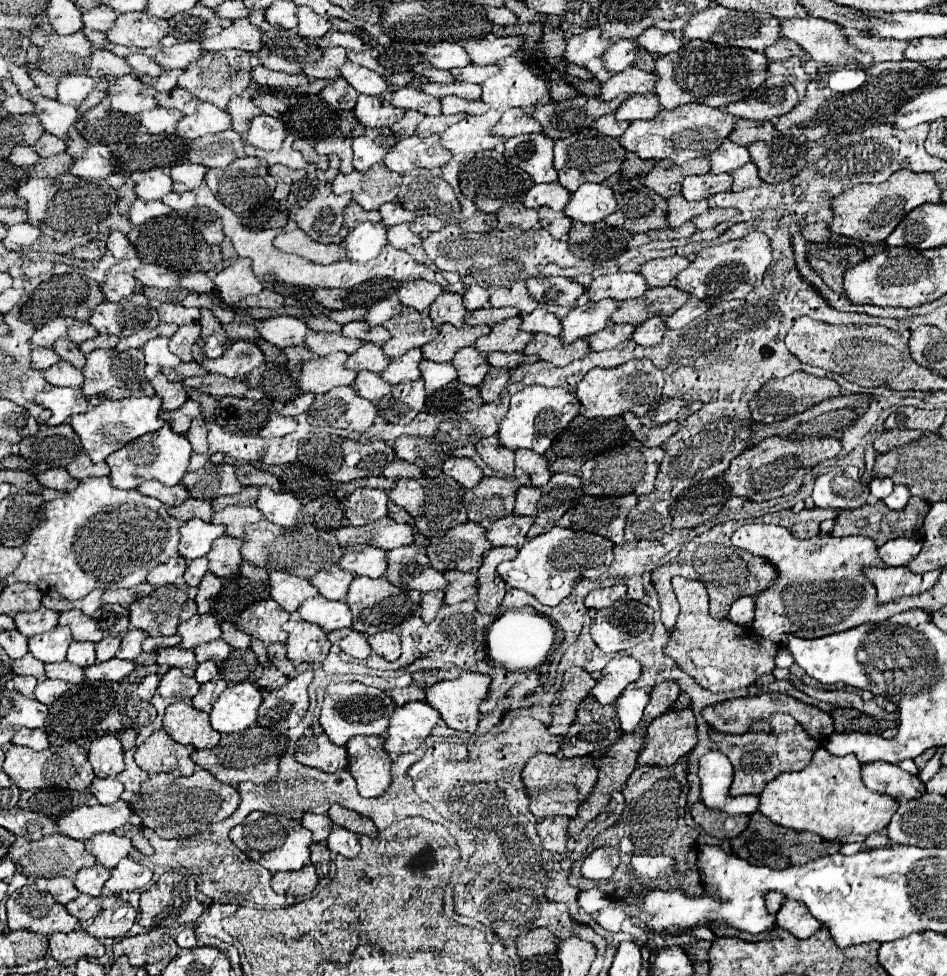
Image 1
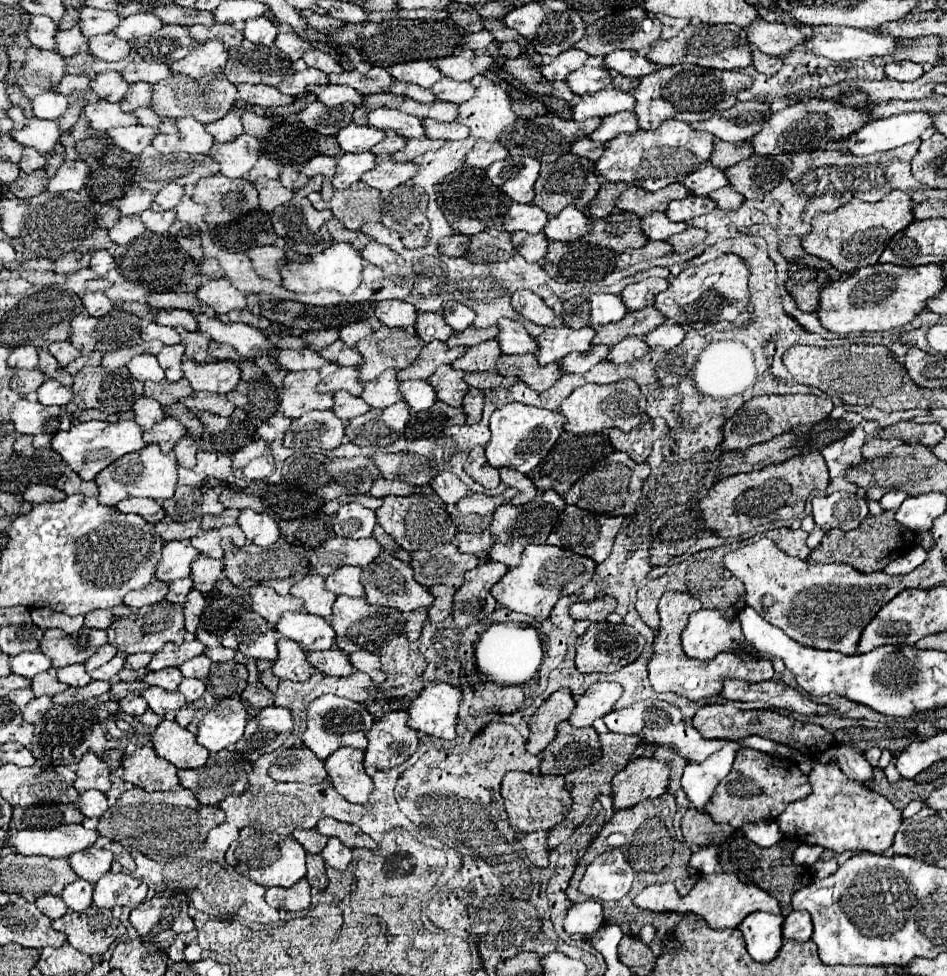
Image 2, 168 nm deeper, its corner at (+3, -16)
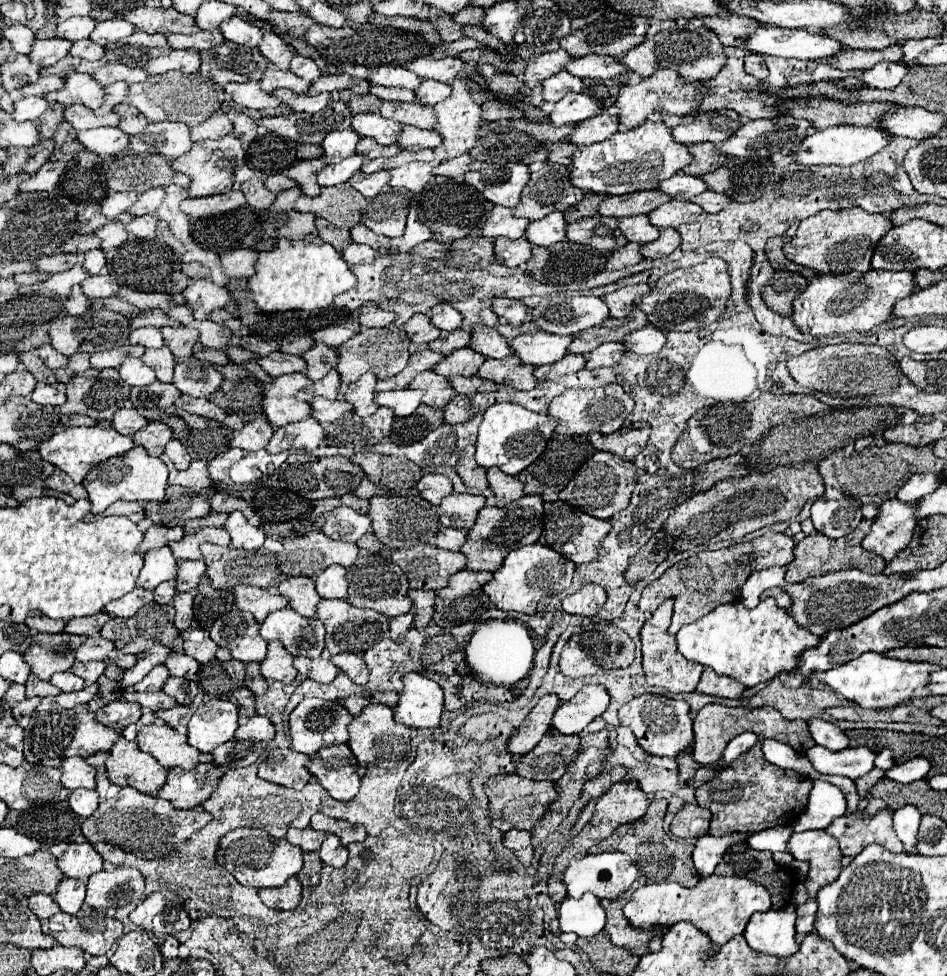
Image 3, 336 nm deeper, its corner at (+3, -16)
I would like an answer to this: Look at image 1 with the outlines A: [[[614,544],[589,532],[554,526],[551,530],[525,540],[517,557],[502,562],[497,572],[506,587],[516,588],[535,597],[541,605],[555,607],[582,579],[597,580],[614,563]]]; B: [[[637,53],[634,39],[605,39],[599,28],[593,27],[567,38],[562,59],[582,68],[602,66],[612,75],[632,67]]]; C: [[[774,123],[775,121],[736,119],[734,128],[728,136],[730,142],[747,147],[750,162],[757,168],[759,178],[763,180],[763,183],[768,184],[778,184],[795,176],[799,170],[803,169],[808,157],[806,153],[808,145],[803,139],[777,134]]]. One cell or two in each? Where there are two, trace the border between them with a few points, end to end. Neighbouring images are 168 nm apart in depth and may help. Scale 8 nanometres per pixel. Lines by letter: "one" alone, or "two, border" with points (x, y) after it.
A: one
B: two, border (614, 40), (601, 54), (600, 60), (602, 65)
C: two, border (776, 134), (767, 141), (753, 141), (746, 146)

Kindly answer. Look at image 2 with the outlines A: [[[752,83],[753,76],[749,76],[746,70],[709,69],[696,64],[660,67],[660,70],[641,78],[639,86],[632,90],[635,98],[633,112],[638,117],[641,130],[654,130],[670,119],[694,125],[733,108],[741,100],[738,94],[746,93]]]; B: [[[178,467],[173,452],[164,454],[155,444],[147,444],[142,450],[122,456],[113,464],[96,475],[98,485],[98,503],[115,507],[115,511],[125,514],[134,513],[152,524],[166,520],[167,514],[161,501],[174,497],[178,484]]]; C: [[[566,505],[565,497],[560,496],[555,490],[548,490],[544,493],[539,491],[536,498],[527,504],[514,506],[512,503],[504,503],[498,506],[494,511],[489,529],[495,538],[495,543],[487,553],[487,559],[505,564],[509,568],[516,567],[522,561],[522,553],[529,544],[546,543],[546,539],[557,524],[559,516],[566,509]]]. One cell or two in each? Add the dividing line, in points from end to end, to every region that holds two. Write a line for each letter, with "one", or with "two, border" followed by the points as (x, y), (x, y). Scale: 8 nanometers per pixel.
A: one
B: two, border (159, 502), (150, 497), (133, 496), (123, 499), (114, 506)
C: one

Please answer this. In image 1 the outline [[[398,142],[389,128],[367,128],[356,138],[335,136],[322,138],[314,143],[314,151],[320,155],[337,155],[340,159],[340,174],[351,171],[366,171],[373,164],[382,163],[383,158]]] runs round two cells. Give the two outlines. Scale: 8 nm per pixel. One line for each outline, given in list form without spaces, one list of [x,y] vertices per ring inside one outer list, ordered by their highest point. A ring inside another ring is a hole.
[[[367,128],[365,133],[352,139],[353,166],[359,172],[373,164],[382,163],[383,158],[398,142],[389,128]]]
[[[335,136],[322,138],[314,143],[314,151],[320,155],[337,155],[340,159],[340,174],[348,174],[354,169],[352,138],[346,136]]]

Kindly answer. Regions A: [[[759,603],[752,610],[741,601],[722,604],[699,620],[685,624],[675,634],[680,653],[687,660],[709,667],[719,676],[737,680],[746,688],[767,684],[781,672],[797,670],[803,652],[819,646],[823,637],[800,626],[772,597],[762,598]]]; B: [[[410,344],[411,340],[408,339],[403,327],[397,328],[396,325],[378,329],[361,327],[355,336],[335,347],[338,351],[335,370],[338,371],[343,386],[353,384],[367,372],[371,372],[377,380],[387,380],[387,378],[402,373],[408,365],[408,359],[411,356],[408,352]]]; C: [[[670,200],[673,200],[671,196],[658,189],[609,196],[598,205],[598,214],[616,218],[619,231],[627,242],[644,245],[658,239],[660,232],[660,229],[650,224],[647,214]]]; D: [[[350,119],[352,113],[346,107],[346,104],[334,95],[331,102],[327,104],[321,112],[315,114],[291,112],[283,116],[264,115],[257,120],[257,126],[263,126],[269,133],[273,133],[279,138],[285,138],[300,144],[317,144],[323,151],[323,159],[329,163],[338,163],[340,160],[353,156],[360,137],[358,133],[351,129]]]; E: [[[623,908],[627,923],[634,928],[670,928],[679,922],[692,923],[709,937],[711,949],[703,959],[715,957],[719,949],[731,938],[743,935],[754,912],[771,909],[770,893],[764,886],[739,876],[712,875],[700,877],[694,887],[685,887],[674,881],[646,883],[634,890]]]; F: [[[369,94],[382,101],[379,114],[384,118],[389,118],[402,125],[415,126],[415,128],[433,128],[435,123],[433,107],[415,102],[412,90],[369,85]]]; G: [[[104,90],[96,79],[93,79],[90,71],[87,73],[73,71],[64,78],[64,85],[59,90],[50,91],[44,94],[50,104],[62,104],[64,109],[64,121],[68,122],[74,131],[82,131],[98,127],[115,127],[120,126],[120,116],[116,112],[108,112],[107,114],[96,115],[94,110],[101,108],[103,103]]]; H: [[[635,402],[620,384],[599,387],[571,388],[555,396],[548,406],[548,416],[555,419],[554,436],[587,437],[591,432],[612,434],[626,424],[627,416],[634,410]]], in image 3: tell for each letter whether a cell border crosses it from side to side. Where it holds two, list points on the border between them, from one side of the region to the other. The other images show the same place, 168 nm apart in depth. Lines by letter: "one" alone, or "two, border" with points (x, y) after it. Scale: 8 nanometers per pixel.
A: one
B: one
C: two, border (646, 215), (637, 214), (616, 218)
D: two, border (350, 129), (332, 130), (318, 144)
E: one
F: two, border (382, 101), (398, 101), (414, 102)
G: two, border (65, 107), (73, 103), (81, 103), (93, 111)
H: one

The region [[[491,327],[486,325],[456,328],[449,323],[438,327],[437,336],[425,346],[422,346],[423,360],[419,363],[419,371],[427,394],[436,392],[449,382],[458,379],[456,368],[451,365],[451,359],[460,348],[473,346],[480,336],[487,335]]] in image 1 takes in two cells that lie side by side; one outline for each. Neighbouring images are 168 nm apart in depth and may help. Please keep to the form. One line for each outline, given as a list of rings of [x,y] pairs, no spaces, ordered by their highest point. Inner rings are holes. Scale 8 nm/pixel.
[[[449,323],[441,324],[434,340],[420,348],[423,359],[439,363],[451,363],[451,359],[460,348],[473,346],[477,338],[487,335],[490,330],[491,327],[486,325],[464,325],[461,328],[456,328]]]
[[[421,360],[419,371],[424,382],[427,394],[436,392],[445,387],[449,382],[458,379],[456,368],[451,363],[439,363],[431,360]]]

